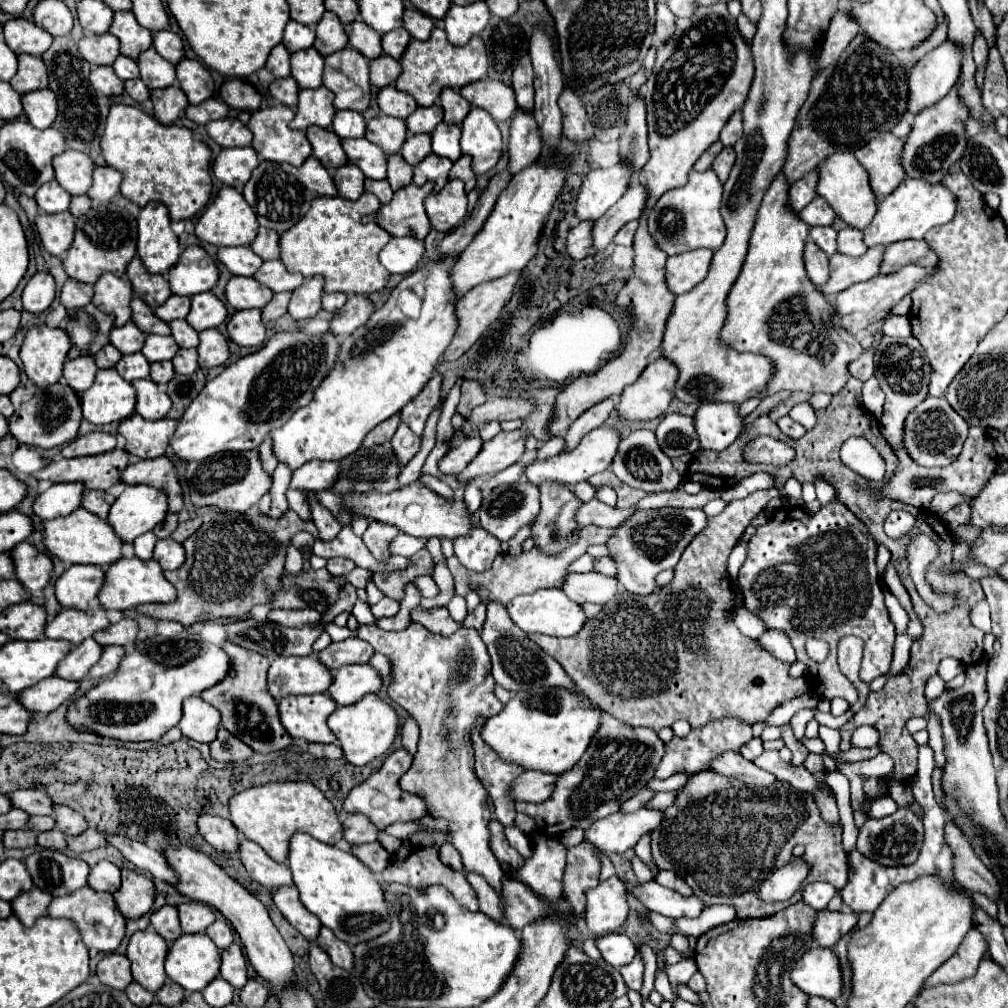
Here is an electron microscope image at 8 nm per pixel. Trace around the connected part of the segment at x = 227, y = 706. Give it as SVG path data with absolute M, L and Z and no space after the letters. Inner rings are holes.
M224 642L222 648L230 656L230 664L232 664L232 668L228 670L228 678L204 690L200 698L210 702L214 708L218 708L222 716L222 728L226 728L230 734L234 734L244 744L248 744L254 752L268 754L268 752L290 746L292 738L288 736L288 732L284 732L284 726L280 724L278 704L268 694L268 688L266 688L266 672L268 672L270 660L256 652L248 652L248 648L240 648L232 642Z

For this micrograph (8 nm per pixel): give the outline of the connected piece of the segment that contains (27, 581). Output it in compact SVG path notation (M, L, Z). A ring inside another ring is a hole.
M20 542L16 544L16 548L12 548L10 558L14 562L18 582L28 592L42 590L48 584L52 572L52 562L48 554L38 552L30 542Z

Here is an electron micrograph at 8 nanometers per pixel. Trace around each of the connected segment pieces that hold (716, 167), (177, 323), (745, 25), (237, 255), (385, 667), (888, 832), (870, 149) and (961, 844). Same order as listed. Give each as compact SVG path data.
M724 148L716 158L714 158L714 164L712 164L712 170L718 174L720 182L726 182L728 180L728 174L734 166L734 160L736 160L736 152L734 148Z
M172 320L172 338L178 342L180 348L196 348L198 346L198 332L186 320Z
M740 14L740 18L738 18L738 28L740 28L740 34L746 36L744 40L748 40L748 44L752 44L752 38L756 34L756 26L744 14Z
M250 246L220 248L218 258L232 274L238 274L238 276L254 276L254 272L264 262L258 254L254 254L254 250Z
M375 652L370 659L369 664L380 673L386 682L390 680L390 662L386 660L386 656Z
M892 784L890 794L896 796L898 800L898 810L888 816L888 818L868 818L864 822L864 826L860 828L858 834L858 842L856 848L868 856L870 860L884 864L884 866L906 866L906 864L914 864L920 852L920 836L924 836L924 828L922 828L922 820L910 810L910 804L914 802L912 792L906 784Z
M882 132L880 136L872 138L866 146L856 150L856 158L868 172L872 192L876 192L878 200L894 192L898 184L906 178L904 168L900 166L902 148L904 140L896 138L890 132Z
M948 820L944 826L944 840L952 848L952 856L954 856L952 864L954 864L956 880L970 892L984 892L988 898L998 900L1000 886L994 874L974 854L968 838L960 832L960 828L956 828L952 820Z

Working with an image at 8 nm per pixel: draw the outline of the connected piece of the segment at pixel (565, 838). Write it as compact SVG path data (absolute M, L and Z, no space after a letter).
M572 828L572 830L564 832L562 838L560 838L560 842L562 842L566 848L572 848L572 846L580 844L582 840L584 840L584 830L580 830L580 828Z

